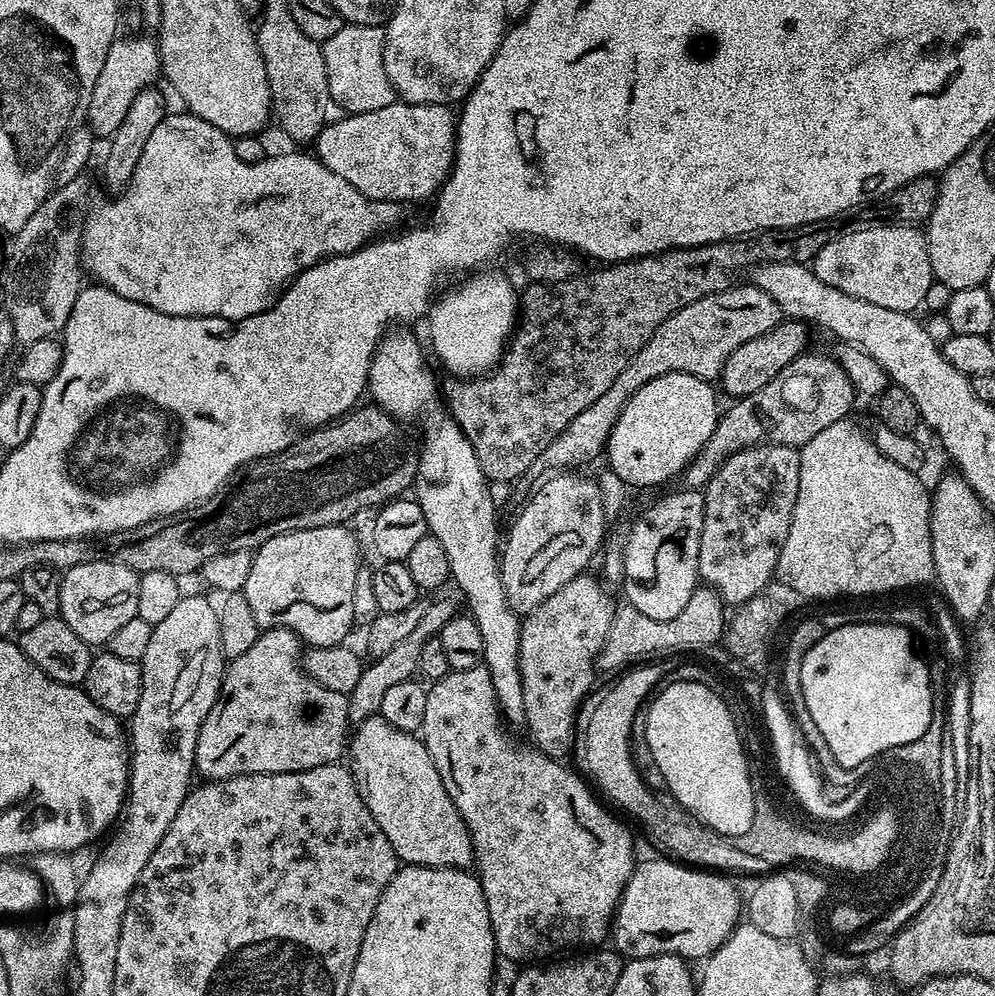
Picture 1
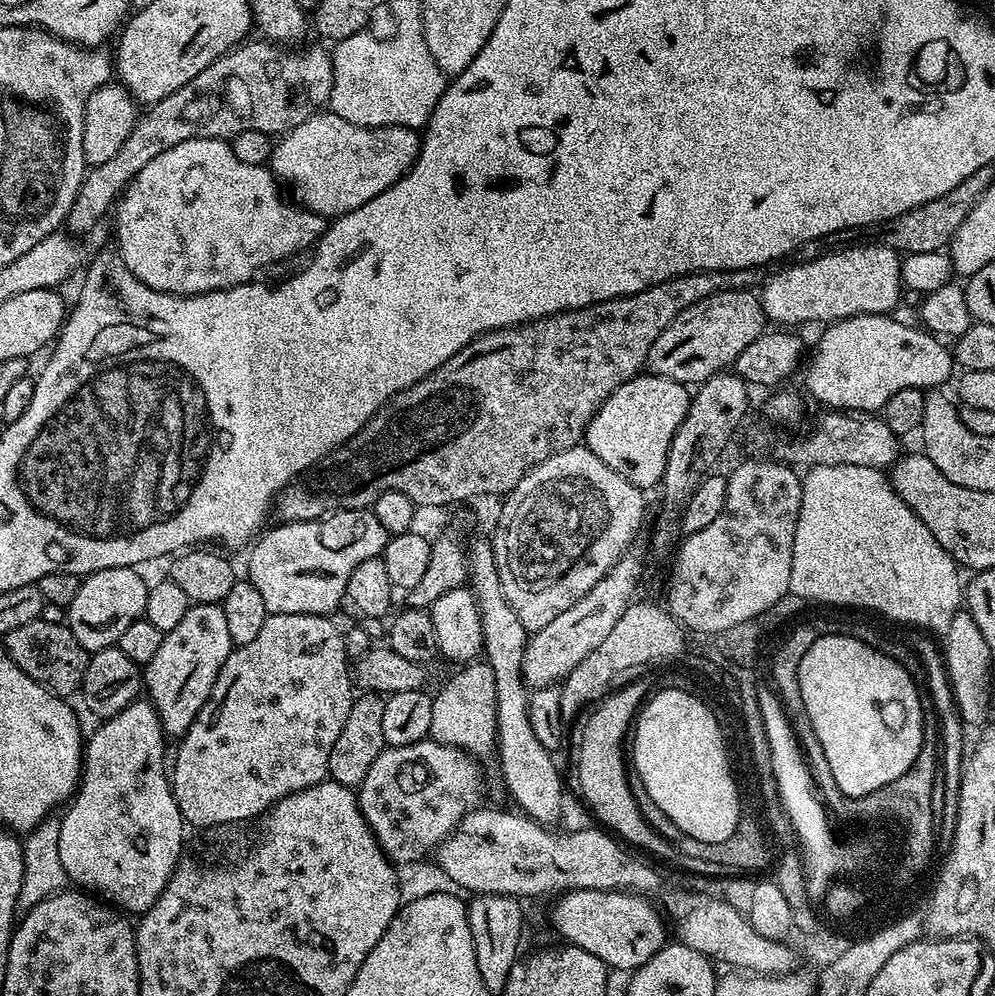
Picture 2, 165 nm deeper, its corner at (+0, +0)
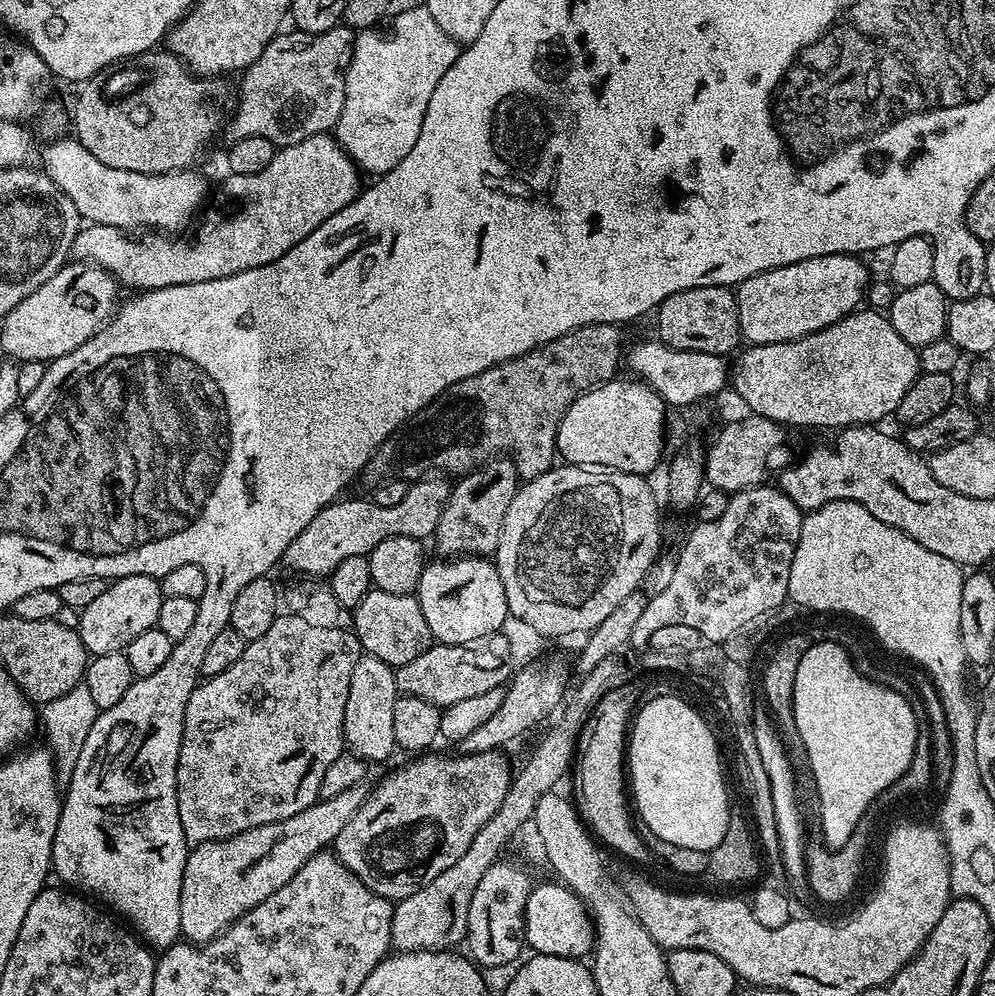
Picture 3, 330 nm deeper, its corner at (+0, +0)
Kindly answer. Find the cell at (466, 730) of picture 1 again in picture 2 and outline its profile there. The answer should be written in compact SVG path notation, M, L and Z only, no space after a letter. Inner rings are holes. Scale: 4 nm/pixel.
M469 662L445 682L440 693L432 696L432 721L430 722L431 739L445 744L447 747L458 748L481 758L488 751L496 748L496 691L494 690L494 670L486 662Z

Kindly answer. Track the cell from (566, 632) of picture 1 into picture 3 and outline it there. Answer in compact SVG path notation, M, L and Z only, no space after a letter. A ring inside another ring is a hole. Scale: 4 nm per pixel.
M499 749L455 754L456 756L440 756L434 753L422 754L411 759L414 761L400 767L397 772L390 773L377 788L373 787L369 791L368 798L364 801L363 806L354 814L354 818L350 818L350 822L346 822L346 826L342 826L342 834L338 834L334 845L336 857L366 887L374 890L374 894L393 902L405 900L407 896L418 891L423 884L434 882L434 878L438 878L438 874L442 874L442 870L446 870L449 866L454 866L454 862L458 862L458 858L462 858L462 854L466 854L466 849L470 847L470 842L474 842L474 834L478 834L478 830L482 830L482 826L486 826L486 822L490 822L490 818L494 818L494 814L502 806L501 794L512 785L513 769L510 770L507 758L502 755L504 753Z

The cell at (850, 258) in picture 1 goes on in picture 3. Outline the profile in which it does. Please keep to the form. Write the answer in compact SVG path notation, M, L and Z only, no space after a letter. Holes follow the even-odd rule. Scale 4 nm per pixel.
M830 254L759 272L735 289L740 335L749 345L800 340L861 307L870 283L860 256Z

